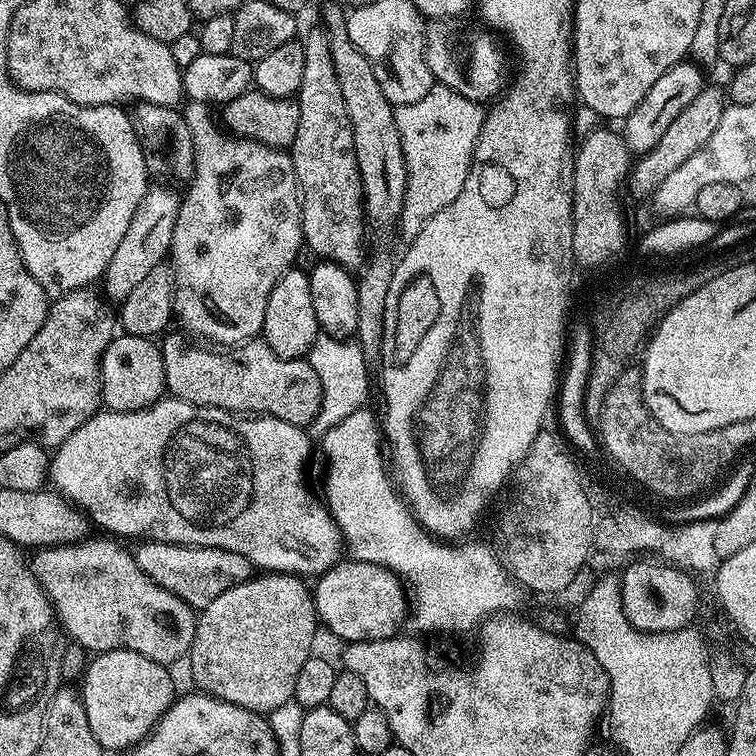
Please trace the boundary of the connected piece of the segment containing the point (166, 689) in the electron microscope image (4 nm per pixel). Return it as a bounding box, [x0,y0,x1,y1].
[82,650,178,753]

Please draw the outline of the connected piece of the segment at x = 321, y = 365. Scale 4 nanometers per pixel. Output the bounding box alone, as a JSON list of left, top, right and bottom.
[306,334,369,438]

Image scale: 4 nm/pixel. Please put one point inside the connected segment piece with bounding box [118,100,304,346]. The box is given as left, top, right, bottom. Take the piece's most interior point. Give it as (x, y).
(238, 229)

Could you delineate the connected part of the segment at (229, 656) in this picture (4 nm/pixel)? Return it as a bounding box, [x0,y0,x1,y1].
[190,572,318,714]

